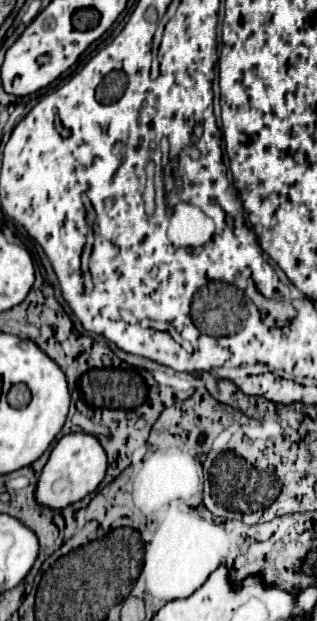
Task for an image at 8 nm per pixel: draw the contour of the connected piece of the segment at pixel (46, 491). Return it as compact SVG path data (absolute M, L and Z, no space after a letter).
M83 432L67 434L55 444L47 464L41 470L41 476L35 486L35 500L37 504L53 510L67 508L85 498L87 494L91 494L101 484L105 470L107 470L107 456L97 438Z

